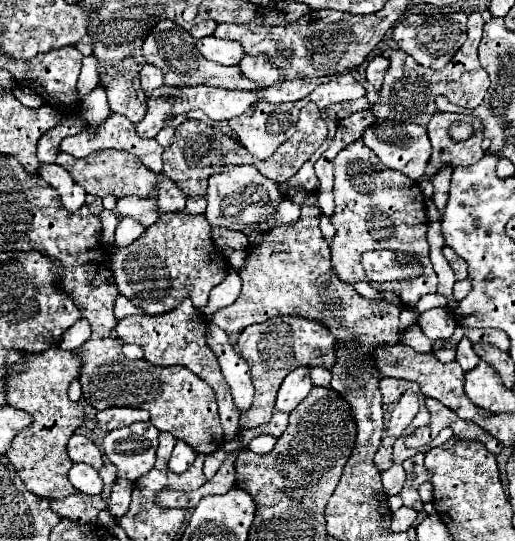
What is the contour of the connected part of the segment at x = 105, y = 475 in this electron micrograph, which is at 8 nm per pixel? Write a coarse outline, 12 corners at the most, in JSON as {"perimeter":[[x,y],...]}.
{"perimeter":[[112,463],[100,469],[104,479],[102,497],[110,495],[110,487],[116,481],[116,469]]}

